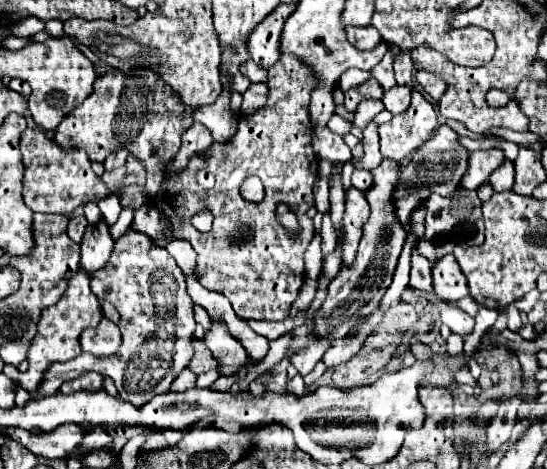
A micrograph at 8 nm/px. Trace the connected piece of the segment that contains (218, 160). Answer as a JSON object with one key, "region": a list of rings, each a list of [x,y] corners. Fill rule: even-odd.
{"region":[[[282,54],[280,60],[268,70],[268,88],[270,96],[264,108],[256,110],[250,116],[240,116],[238,120],[238,132],[234,138],[218,148],[214,144],[210,150],[206,150],[208,160],[200,160],[200,154],[190,158],[188,168],[182,172],[178,180],[164,178],[162,188],[158,196],[154,198],[154,204],[170,218],[172,222],[172,234],[176,238],[188,240],[192,248],[198,252],[198,276],[204,288],[222,292],[230,302],[238,318],[242,320],[284,320],[290,314],[290,306],[298,298],[300,286],[304,284],[304,252],[310,240],[314,238],[314,226],[308,216],[308,212],[314,208],[314,196],[312,186],[318,178],[318,160],[314,156],[310,138],[314,132],[314,126],[310,122],[310,98],[312,92],[318,88],[316,74],[312,66],[296,60],[294,54]],[[206,168],[216,176],[216,186],[212,190],[202,190],[196,182],[196,172]],[[256,174],[266,188],[266,196],[262,202],[248,202],[240,196],[240,184],[250,176]],[[284,202],[290,206],[290,210],[296,212],[300,218],[302,232],[298,236],[290,236],[276,220],[276,204]],[[198,212],[212,212],[214,224],[210,232],[198,232],[192,226],[192,216]]]}

